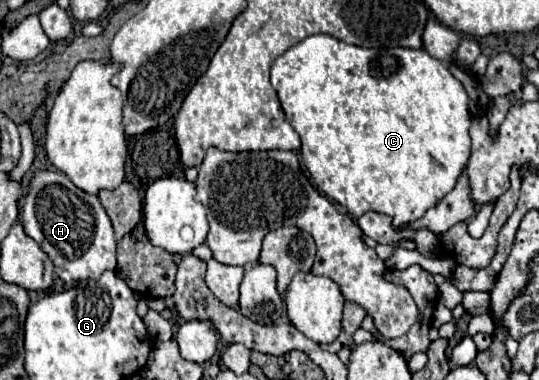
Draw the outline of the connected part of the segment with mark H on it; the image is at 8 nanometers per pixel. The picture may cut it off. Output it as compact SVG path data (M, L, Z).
M44 170L36 174L30 182L30 190L22 208L22 226L30 238L34 238L40 248L48 254L48 258L56 266L58 278L64 282L88 281L88 278L98 278L106 270L116 270L116 240L110 218L102 208L98 196L92 196L80 188L76 188L70 178L60 170Z

